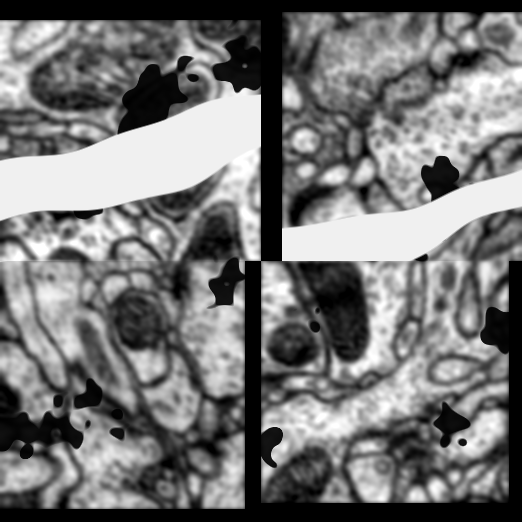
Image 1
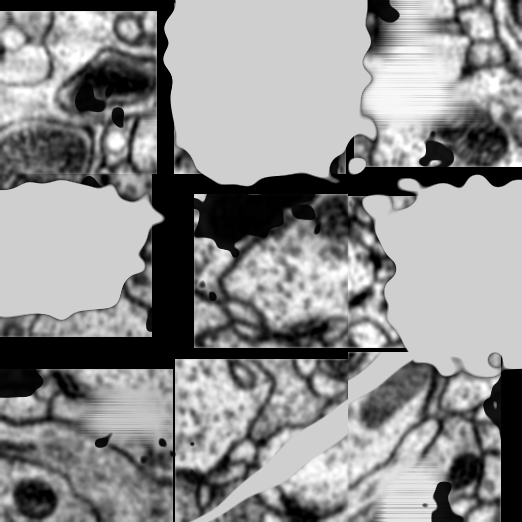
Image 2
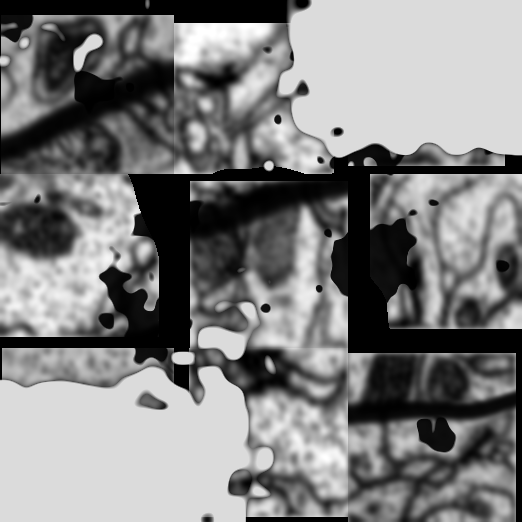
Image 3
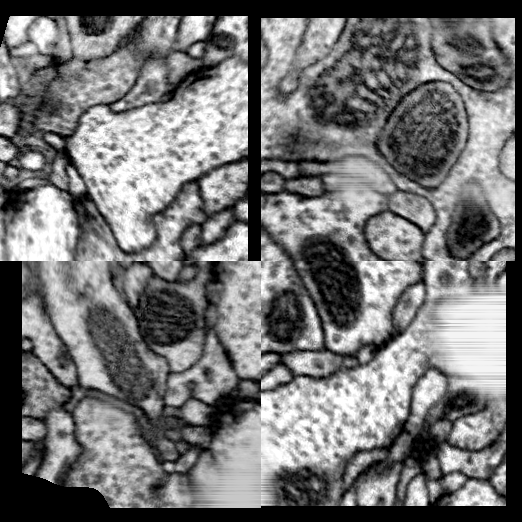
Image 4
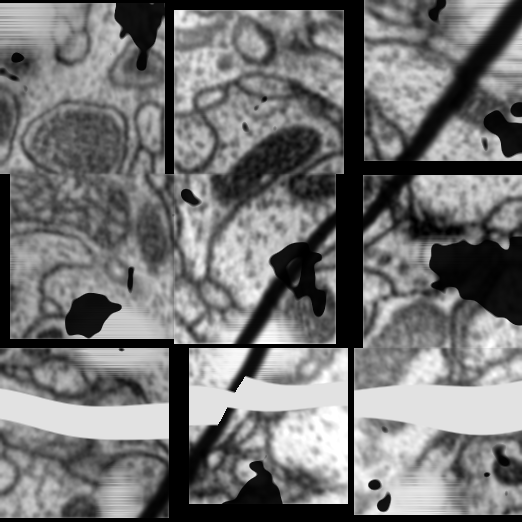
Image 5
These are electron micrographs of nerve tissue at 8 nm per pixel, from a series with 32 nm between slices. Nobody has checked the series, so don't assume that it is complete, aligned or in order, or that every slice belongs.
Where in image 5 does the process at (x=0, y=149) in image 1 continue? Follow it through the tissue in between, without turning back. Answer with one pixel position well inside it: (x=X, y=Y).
(x=174, y=266)

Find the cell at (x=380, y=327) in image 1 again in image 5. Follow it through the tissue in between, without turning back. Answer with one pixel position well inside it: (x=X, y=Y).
(x=263, y=144)

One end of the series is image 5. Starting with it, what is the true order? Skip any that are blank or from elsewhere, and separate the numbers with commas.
5, 4, 3, 2, 1

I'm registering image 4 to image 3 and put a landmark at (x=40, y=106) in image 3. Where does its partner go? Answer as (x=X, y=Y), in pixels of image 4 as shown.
(x=470, y=170)

